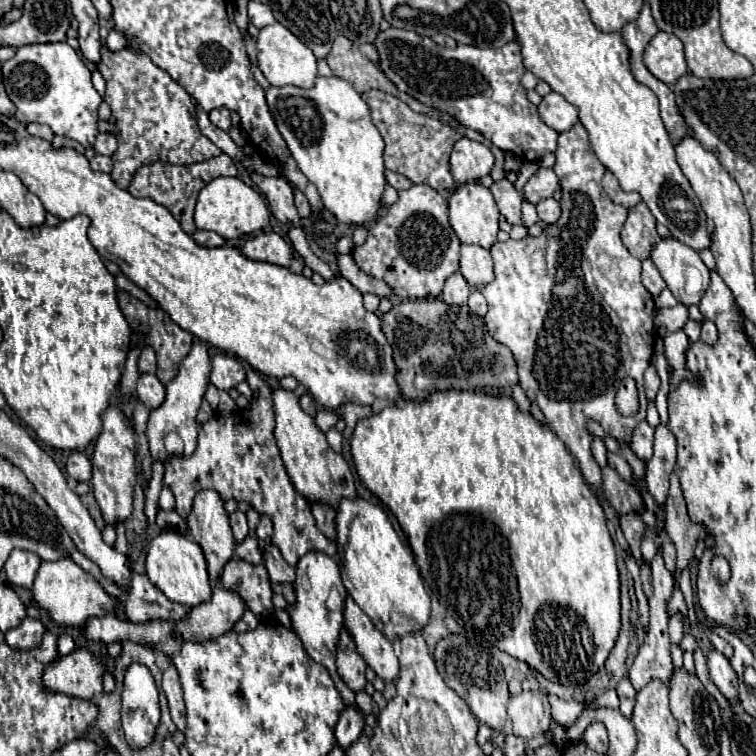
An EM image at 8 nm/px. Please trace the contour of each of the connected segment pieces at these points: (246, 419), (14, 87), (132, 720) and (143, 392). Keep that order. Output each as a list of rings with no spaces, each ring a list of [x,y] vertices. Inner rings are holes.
[[[256,371],[248,373],[248,385],[256,391],[250,409],[234,415],[214,415],[200,425],[198,447],[194,455],[176,455],[164,465],[164,485],[176,497],[176,513],[186,519],[192,497],[200,489],[216,489],[224,499],[250,503],[258,513],[266,513],[274,523],[272,543],[278,545],[282,557],[296,567],[298,559],[308,551],[324,551],[336,557],[336,547],[316,527],[308,501],[294,489],[274,439],[274,403],[268,385]]]
[[[38,43],[16,49],[16,55],[2,63],[2,83],[16,105],[16,119],[24,125],[36,121],[52,127],[56,135],[74,139],[86,149],[94,147],[98,135],[100,93],[90,81],[90,71],[68,43]]]
[[[132,663],[124,675],[122,727],[130,747],[150,745],[160,721],[158,689],[146,665]]]
[[[142,373],[136,385],[136,395],[146,405],[146,409],[156,409],[164,401],[164,385],[158,381],[156,375]]]

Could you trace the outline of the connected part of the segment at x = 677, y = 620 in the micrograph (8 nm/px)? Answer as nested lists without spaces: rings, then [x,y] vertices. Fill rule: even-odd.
[[[674,613],[674,615],[670,617],[670,637],[672,637],[672,643],[680,643],[682,637],[684,637],[682,619],[684,619],[682,613]]]

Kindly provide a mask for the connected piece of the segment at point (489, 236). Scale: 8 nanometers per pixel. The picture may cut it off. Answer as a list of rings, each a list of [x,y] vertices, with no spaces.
[[[478,183],[460,185],[450,197],[450,225],[462,243],[490,249],[496,243],[498,217],[490,189]]]

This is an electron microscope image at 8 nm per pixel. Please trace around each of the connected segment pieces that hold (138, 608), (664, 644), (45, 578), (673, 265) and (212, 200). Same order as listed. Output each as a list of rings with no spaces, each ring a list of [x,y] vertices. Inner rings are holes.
[[[132,571],[132,589],[126,599],[126,617],[136,623],[152,619],[184,619],[188,609],[170,601],[158,587],[154,587],[146,575]]]
[[[656,551],[654,559],[652,559],[652,573],[654,573],[654,593],[648,599],[650,603],[650,625],[648,625],[648,633],[644,637],[644,643],[640,645],[640,651],[630,667],[628,679],[632,683],[632,687],[636,691],[640,691],[650,679],[660,679],[664,683],[668,683],[668,673],[672,673],[672,657],[670,657],[670,637],[668,637],[668,599],[672,597],[672,589],[674,589],[674,577],[672,573],[664,567],[664,559],[662,553]]]
[[[60,559],[60,561],[42,561],[38,575],[34,579],[32,587],[34,599],[40,607],[44,607],[52,619],[58,625],[74,625],[80,627],[88,617],[100,617],[116,611],[116,597],[108,595],[100,583],[86,573],[80,565],[76,565],[72,559]]]
[[[662,239],[652,249],[650,259],[680,303],[700,303],[710,285],[710,271],[692,247],[680,243],[678,239]]]
[[[218,177],[210,181],[200,191],[196,213],[194,213],[194,221],[198,229],[214,231],[224,239],[250,235],[258,229],[264,229],[268,225],[268,219],[270,219],[270,213],[268,213],[268,207],[262,195],[254,191],[252,187],[248,187],[244,181],[240,181],[238,177]]]

